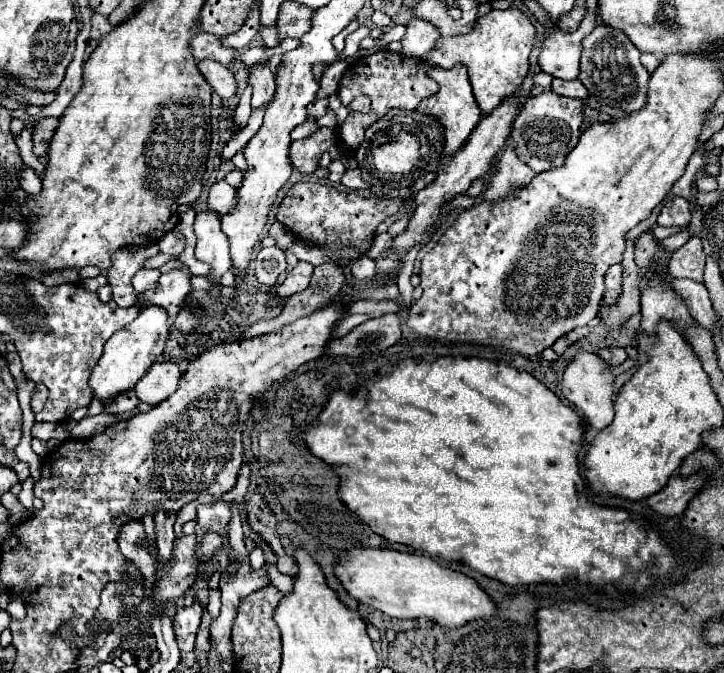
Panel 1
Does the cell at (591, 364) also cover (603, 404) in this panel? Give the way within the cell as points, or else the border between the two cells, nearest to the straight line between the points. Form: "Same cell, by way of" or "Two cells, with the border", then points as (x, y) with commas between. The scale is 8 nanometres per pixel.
Same cell, by way of (593, 384)

